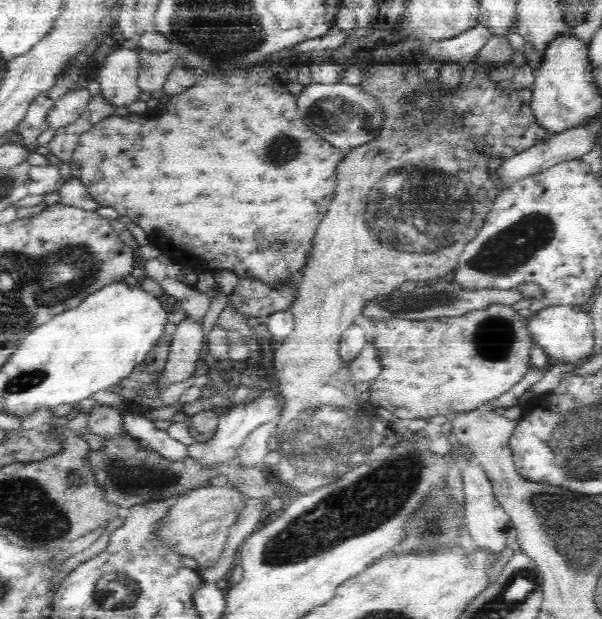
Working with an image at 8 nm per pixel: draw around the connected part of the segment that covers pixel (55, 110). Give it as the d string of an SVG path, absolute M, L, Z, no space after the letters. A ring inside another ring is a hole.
M74 89L59 96L49 108L45 121L48 128L57 129L73 123L83 112L91 96L87 89Z

